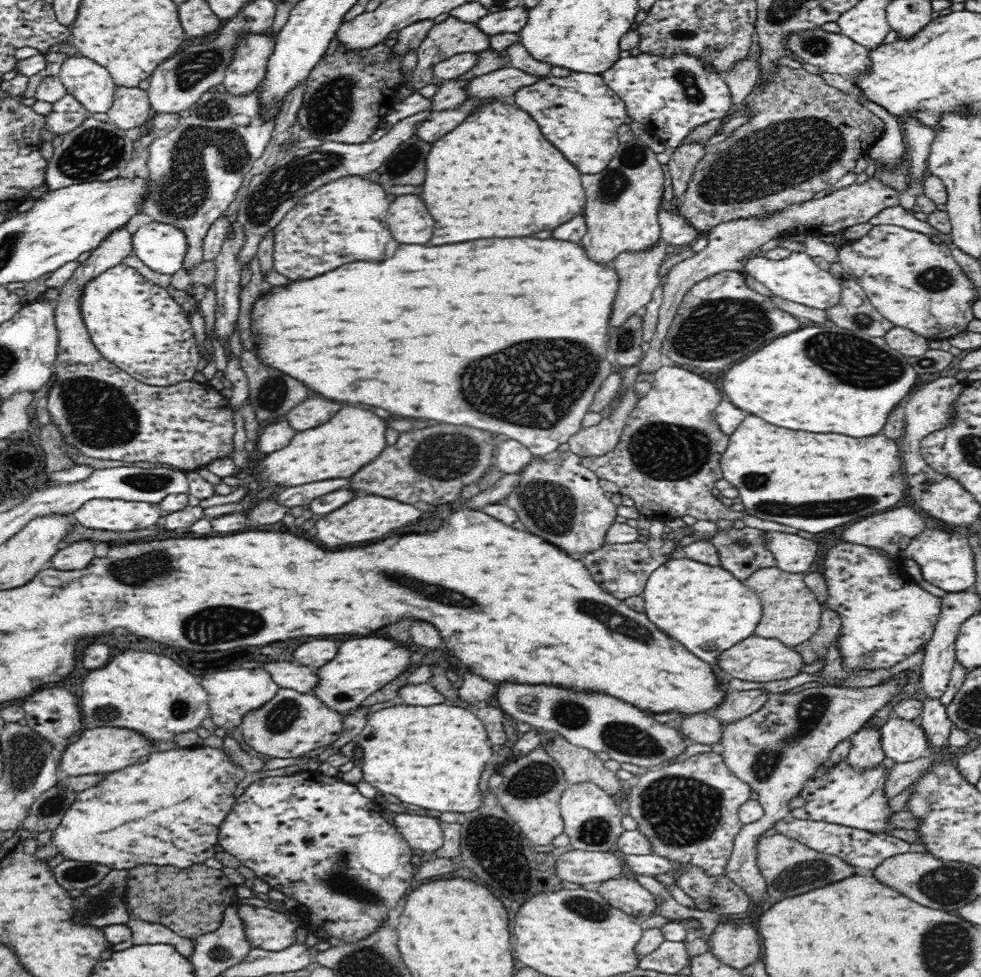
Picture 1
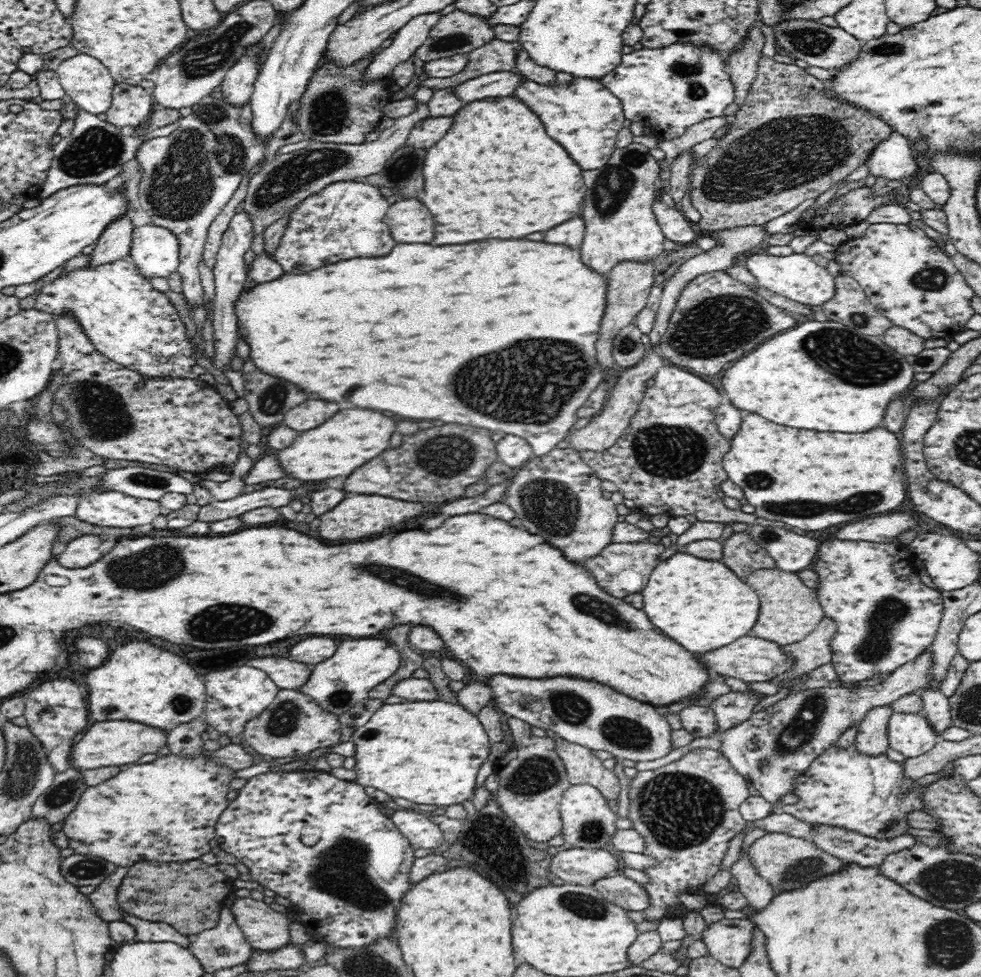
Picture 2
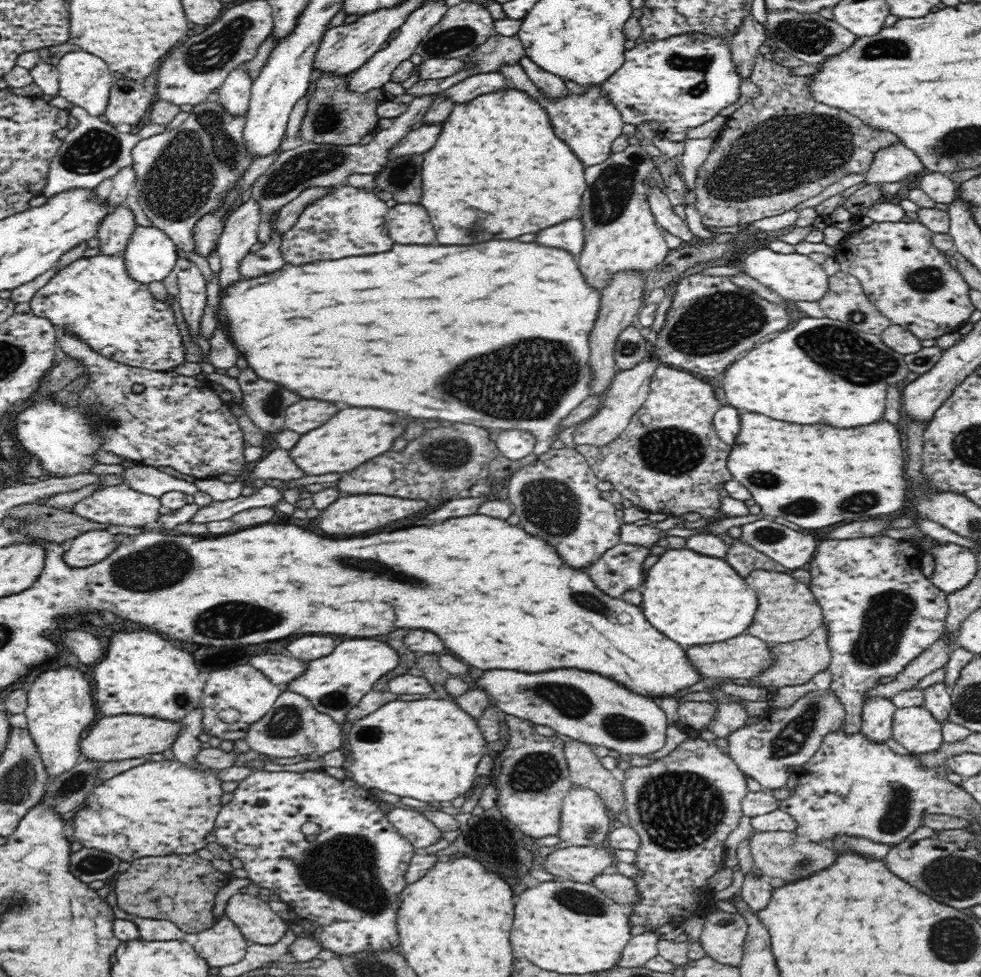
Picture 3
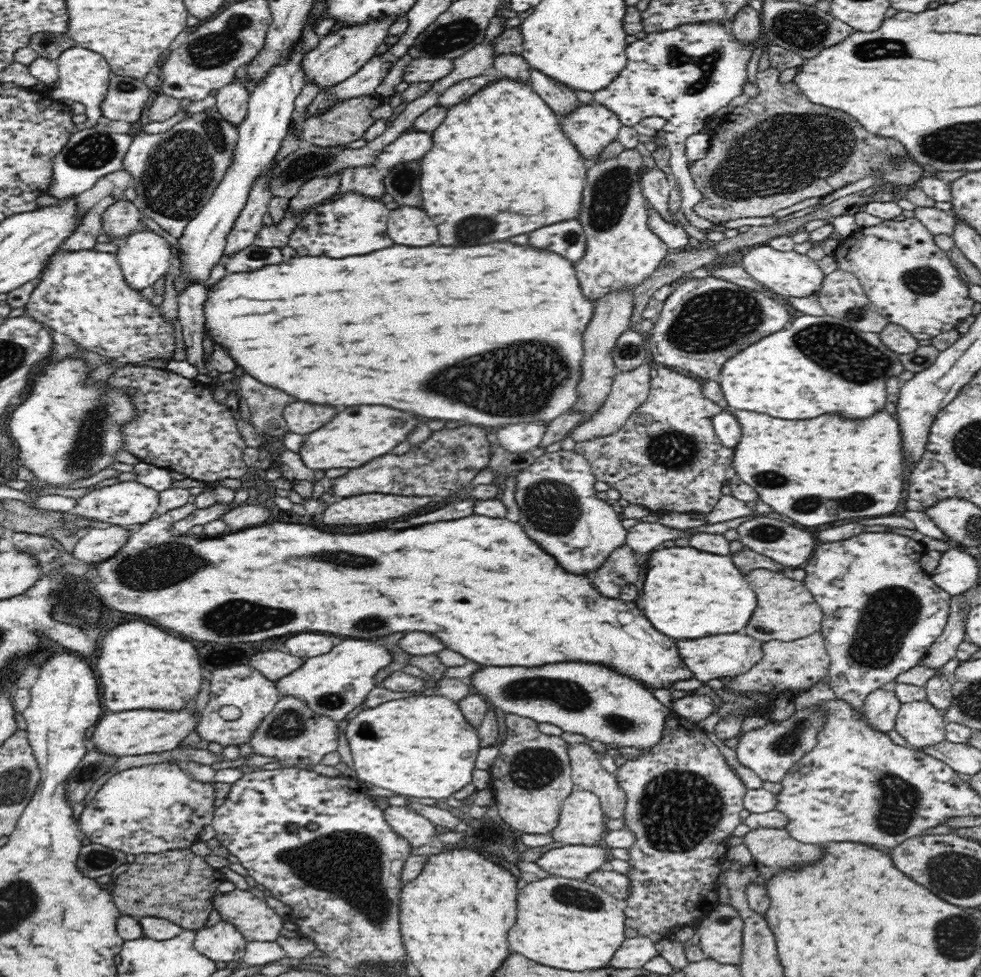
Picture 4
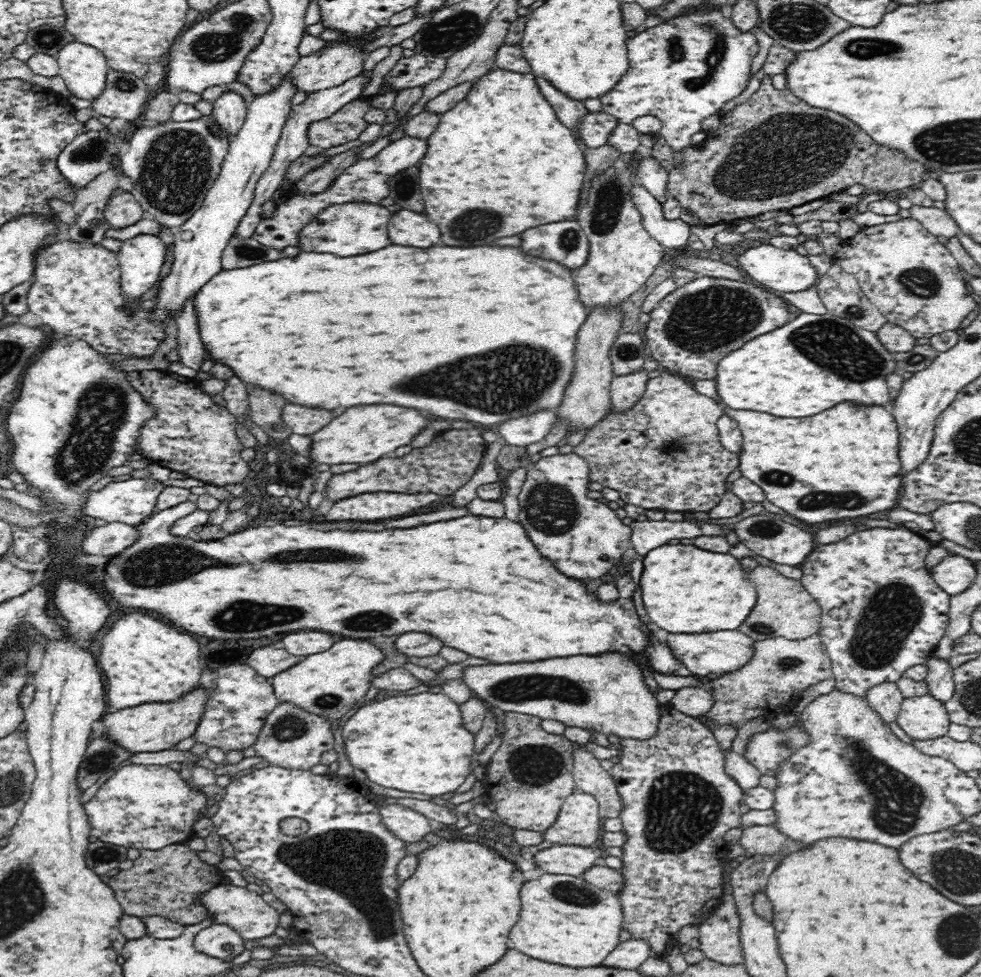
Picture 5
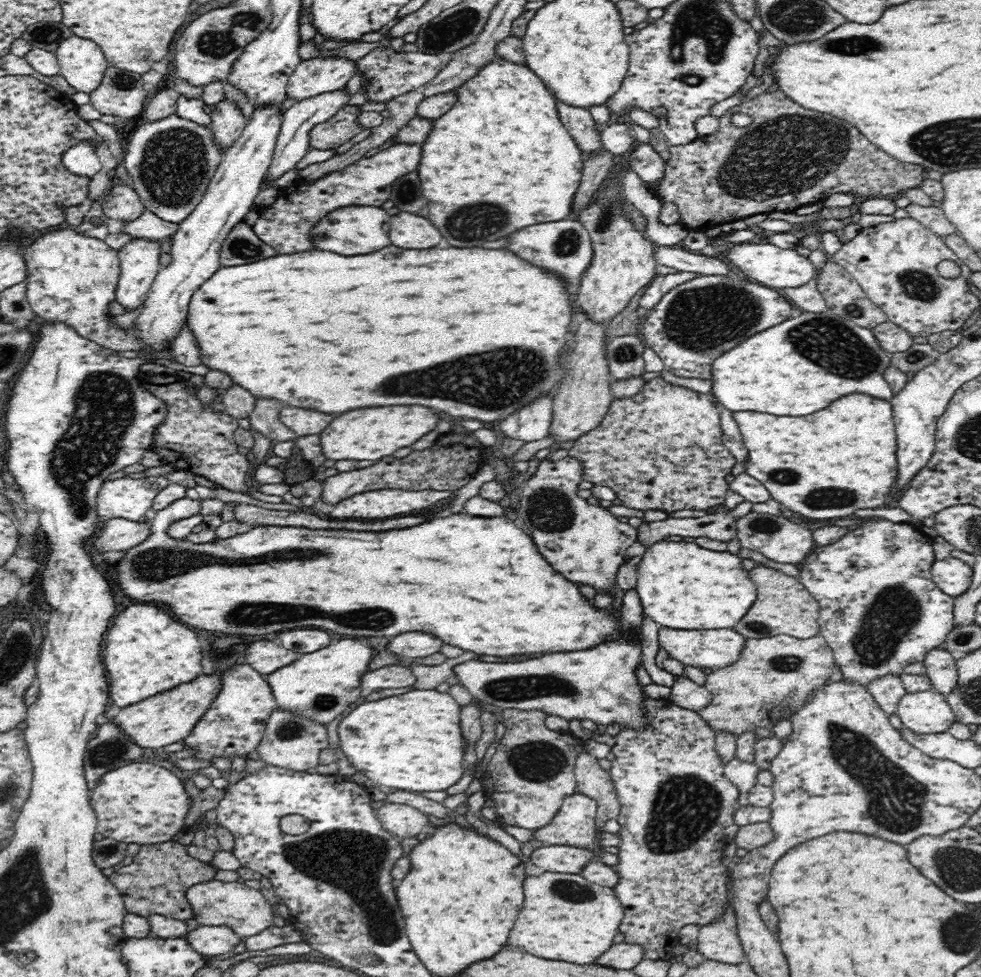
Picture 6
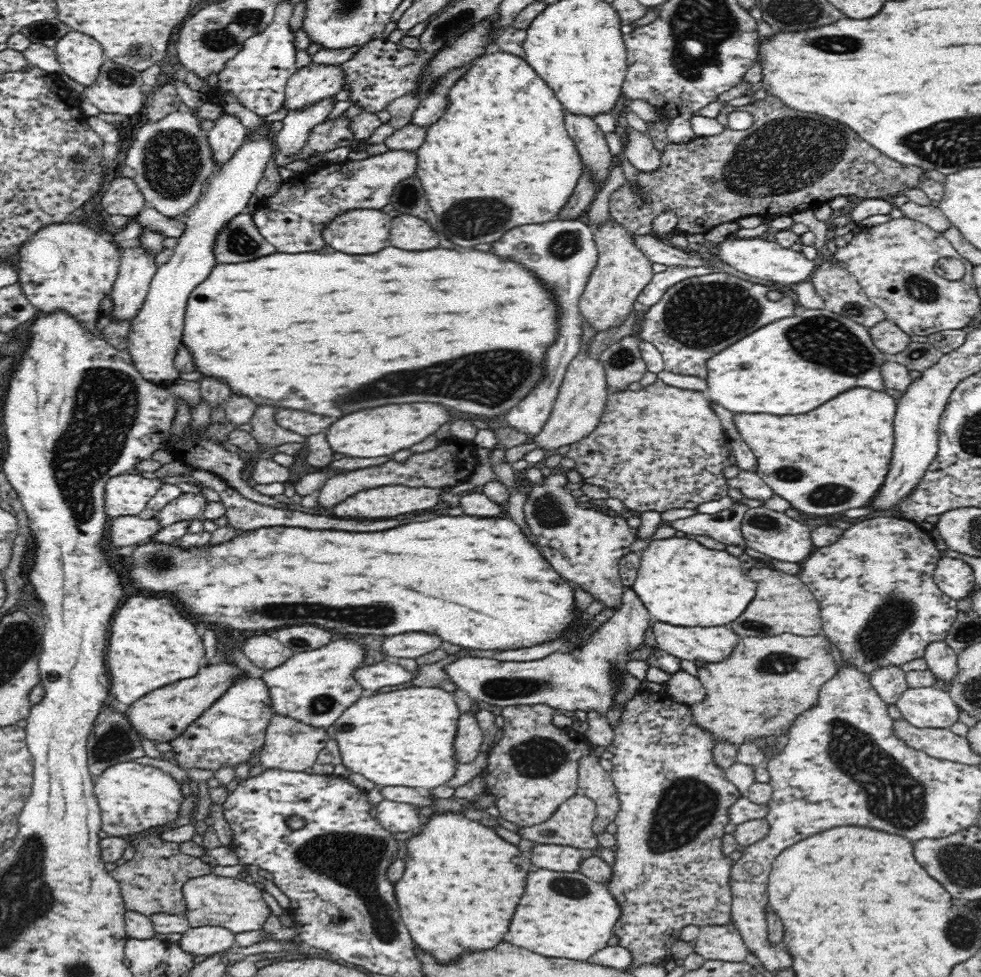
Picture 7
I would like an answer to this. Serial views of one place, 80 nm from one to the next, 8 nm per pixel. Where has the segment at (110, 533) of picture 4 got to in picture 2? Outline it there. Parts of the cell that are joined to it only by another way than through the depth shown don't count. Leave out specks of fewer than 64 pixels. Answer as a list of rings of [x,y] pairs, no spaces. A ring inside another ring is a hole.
[[[94,535],[79,536],[66,545],[62,554],[55,556],[56,562],[64,568],[86,568],[102,556],[102,542],[100,537]]]

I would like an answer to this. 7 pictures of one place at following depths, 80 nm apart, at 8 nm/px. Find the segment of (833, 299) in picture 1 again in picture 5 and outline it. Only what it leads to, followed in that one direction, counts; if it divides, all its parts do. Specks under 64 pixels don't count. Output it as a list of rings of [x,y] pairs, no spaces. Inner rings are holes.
[[[763,243],[746,250],[743,254],[731,259],[744,272],[748,279],[767,290],[785,292],[800,292],[808,290],[820,278],[810,263],[808,257],[799,254],[795,249],[783,249],[770,243]]]

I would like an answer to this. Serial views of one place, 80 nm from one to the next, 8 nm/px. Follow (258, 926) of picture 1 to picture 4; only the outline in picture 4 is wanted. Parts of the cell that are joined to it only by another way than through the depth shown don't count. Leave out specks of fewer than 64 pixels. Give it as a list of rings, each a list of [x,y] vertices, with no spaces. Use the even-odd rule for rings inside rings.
[[[236,889],[213,902],[222,921],[234,925],[248,942],[274,942],[280,936],[285,920],[255,891]]]

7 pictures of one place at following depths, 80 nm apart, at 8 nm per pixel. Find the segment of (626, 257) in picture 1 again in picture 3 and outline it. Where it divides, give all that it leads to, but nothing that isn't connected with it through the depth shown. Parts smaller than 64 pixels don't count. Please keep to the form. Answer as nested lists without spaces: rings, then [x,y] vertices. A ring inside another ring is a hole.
[[[620,270],[614,272],[608,286],[601,290],[601,305],[596,319],[596,326],[592,330],[592,336],[589,338],[590,358],[589,365],[593,372],[591,380],[591,394],[604,395],[609,388],[610,383],[616,374],[617,366],[615,365],[614,348],[616,340],[620,333],[628,326],[636,322],[636,316],[643,307],[645,294],[646,272],[637,270]]]

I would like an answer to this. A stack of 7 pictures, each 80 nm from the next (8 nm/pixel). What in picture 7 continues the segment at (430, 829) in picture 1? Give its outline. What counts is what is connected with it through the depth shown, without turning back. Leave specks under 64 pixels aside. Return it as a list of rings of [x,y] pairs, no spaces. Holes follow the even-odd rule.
[[[386,799],[377,804],[375,818],[394,835],[400,832],[421,831],[425,822],[420,810],[411,804]]]

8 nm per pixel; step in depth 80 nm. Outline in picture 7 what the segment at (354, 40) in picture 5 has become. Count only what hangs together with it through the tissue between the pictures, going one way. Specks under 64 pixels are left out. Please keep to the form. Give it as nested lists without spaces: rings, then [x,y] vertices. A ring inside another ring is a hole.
[[[312,61],[308,66],[297,69],[288,79],[283,106],[287,110],[300,110],[302,106],[310,106],[316,100],[335,96],[343,88],[345,88],[345,70],[342,69],[342,64],[322,65]]]

